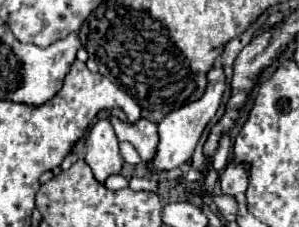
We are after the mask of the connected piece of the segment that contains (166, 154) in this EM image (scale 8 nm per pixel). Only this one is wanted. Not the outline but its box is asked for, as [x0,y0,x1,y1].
[153,64,227,170]

